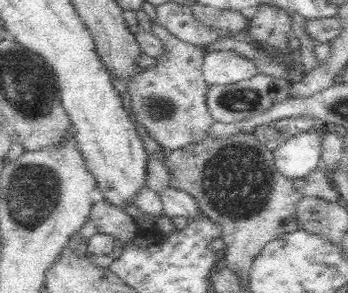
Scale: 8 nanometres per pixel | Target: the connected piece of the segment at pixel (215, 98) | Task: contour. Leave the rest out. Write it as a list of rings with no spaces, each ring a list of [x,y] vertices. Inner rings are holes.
[[[256,74],[256,76],[248,80],[237,83],[208,87],[206,106],[215,121],[226,124],[240,122],[266,112],[274,103],[278,104],[285,98],[288,98],[291,85],[286,78]]]

